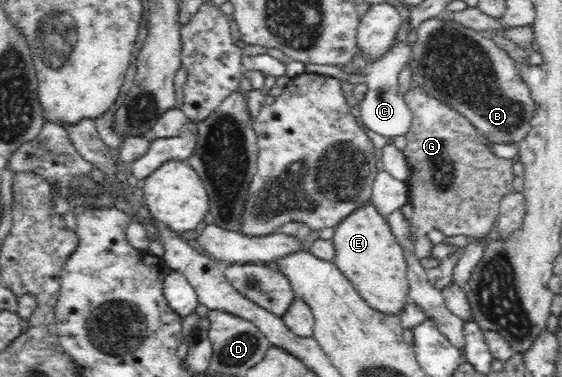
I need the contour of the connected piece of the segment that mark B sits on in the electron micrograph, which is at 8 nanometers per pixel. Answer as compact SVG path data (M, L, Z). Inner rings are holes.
M437 16L427 17L423 22L420 22L420 25L416 30L417 40L415 40L415 44L413 44L411 56L408 60L408 68L411 69L411 85L421 85L429 96L443 101L457 112L460 112L465 118L468 118L492 144L507 144L508 142L517 144L519 141L522 141L531 130L530 120L535 112L535 101L534 97L531 96L529 87L523 82L521 75L517 73L514 60L508 55L508 53L497 46L493 40L487 38L484 31L476 31L467 28L467 26L455 22L453 19L439 19Z

